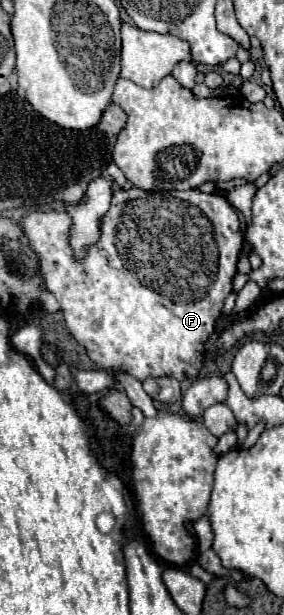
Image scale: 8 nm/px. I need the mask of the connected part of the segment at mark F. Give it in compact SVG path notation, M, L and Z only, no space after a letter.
M123 187L123 189L115 189L113 191L113 201L111 201L111 209L105 215L105 221L101 223L103 235L101 241L97 245L93 245L93 249L89 251L89 257L85 257L85 261L75 261L73 253L69 249L69 215L65 211L35 211L29 213L23 221L21 227L33 247L33 251L39 255L39 267L45 275L45 285L47 289L57 297L63 313L65 313L65 323L67 329L71 331L71 335L77 339L77 343L81 343L87 349L89 359L101 367L101 369L117 369L123 373L133 375L139 381L145 381L147 377L175 377L177 381L185 381L185 379L195 379L197 377L197 369L203 369L203 361L205 361L205 343L209 341L209 337L215 333L215 323L223 311L223 301L225 297L233 291L233 277L237 275L237 257L243 249L243 231L241 231L241 223L237 217L237 211L231 207L231 203L219 195L219 193L203 193L199 189L189 189L189 191L169 191L169 193L145 193L141 189L133 189L133 187Z

